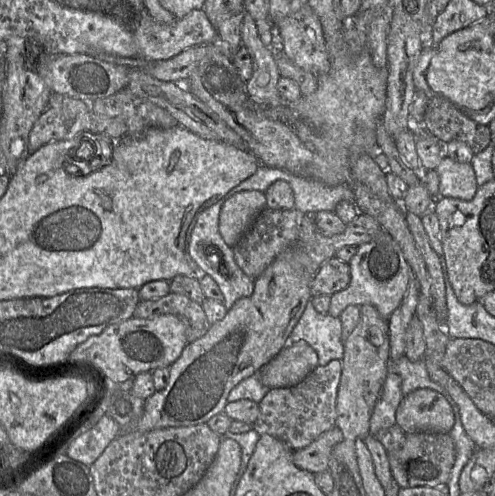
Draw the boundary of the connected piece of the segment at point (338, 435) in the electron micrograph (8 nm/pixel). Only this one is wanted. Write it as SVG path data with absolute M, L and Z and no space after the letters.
M338 426L322 433L305 448L293 451L293 463L300 469L313 474L329 470L331 451L343 440L343 434Z

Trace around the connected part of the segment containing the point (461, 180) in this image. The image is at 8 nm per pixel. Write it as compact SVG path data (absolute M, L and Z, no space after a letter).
M443 155L435 171L439 176L439 197L473 199L479 186L470 163L456 162Z

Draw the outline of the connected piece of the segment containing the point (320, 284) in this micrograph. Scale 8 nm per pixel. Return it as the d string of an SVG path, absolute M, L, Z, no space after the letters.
M337 258L326 260L316 271L310 284L311 297L331 296L345 289L350 282L350 268Z

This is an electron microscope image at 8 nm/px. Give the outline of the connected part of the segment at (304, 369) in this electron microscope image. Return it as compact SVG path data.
M304 341L288 343L260 369L260 379L269 389L297 385L318 366L316 351Z

